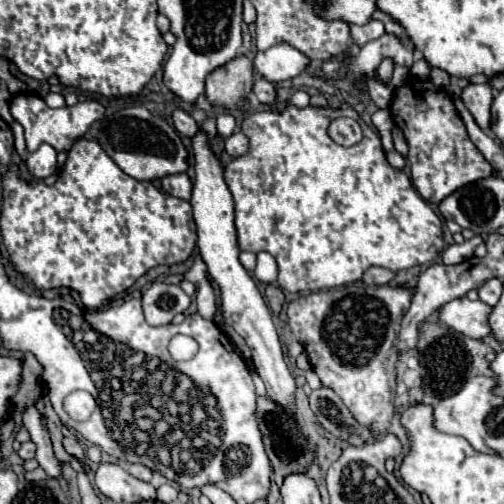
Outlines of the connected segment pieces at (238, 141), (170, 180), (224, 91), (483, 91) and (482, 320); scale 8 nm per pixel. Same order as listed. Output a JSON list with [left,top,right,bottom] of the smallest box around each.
[[226,132,248,158],[162,174,192,200],[206,54,254,108],[462,82,494,132],[440,298,492,340]]

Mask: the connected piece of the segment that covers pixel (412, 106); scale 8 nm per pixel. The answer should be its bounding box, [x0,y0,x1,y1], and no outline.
[390,78,492,204]

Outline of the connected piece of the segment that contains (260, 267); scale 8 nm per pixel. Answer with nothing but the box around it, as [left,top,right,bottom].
[254,252,278,284]

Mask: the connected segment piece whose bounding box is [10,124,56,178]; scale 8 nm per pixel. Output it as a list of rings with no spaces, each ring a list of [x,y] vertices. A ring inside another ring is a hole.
[[[12,124],[10,128],[14,130],[16,150],[24,158],[24,162],[28,164],[28,170],[36,178],[48,178],[56,170],[56,150],[52,150],[52,146],[48,146],[48,144],[42,144],[36,152],[28,152],[24,140],[18,140],[18,136],[16,136],[16,124]]]

